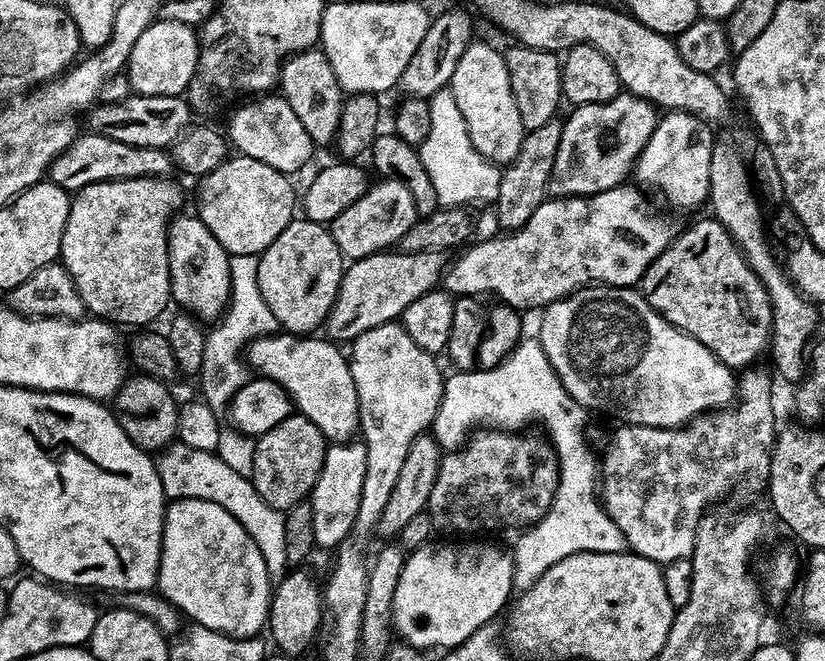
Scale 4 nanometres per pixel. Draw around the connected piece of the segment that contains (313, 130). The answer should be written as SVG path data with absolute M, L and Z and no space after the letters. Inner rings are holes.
M319 47L307 48L305 52L289 56L280 68L278 92L290 110L294 110L294 115L298 117L298 122L302 122L306 134L310 134L313 145L331 145L335 141L346 93L338 86L338 78L334 78L334 70L324 51Z

